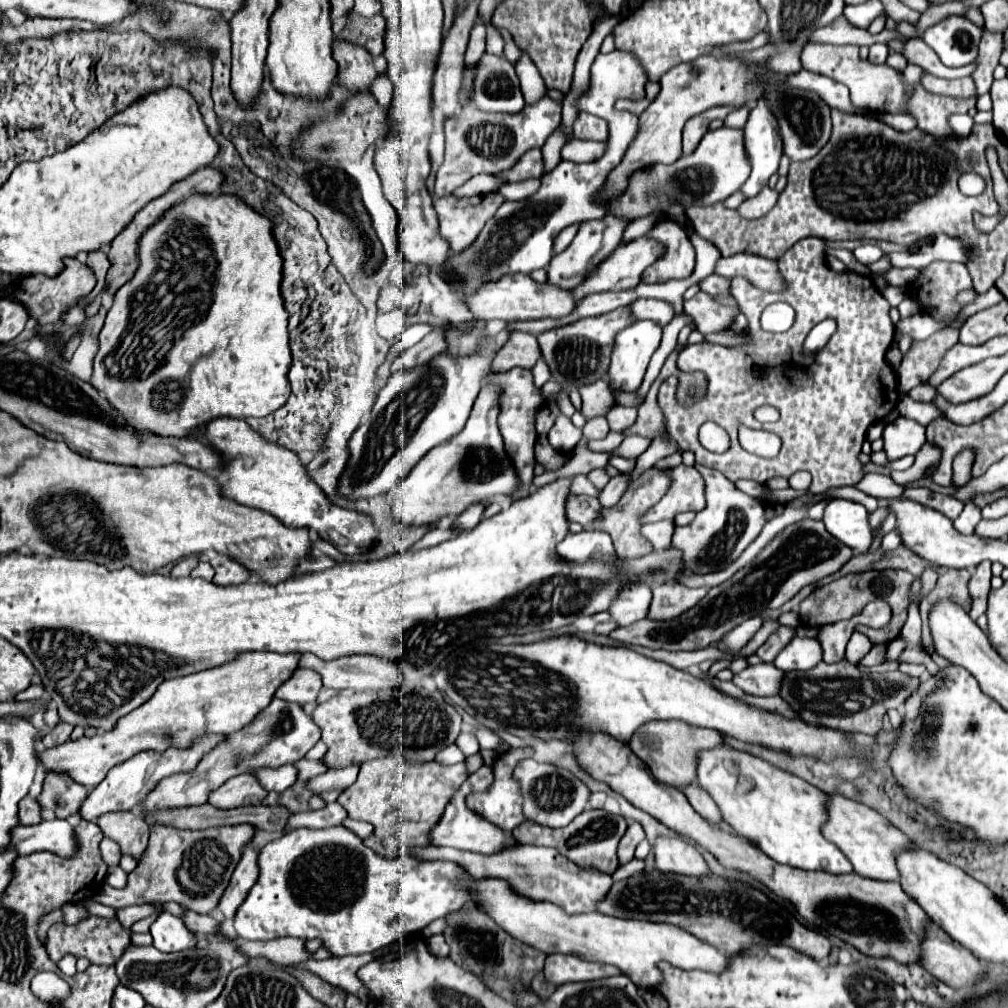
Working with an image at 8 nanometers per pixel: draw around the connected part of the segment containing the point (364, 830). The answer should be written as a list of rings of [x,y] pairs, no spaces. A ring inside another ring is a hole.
[[[347,818],[347,820],[343,822],[343,826],[345,826],[345,828],[349,828],[351,832],[355,832],[357,836],[361,836],[363,840],[365,840],[365,838],[369,838],[369,836],[373,834],[373,826],[371,826],[369,822],[357,822],[357,820]]]

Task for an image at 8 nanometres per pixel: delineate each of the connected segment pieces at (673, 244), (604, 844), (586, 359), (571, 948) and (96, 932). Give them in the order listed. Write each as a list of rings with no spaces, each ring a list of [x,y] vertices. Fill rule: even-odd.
[[[661,220],[649,232],[653,238],[661,240],[667,252],[651,264],[641,280],[648,284],[661,283],[671,278],[687,278],[695,268],[695,250],[681,226],[671,220]]]
[[[585,810],[565,828],[549,828],[537,822],[525,822],[513,830],[513,838],[517,842],[537,844],[537,846],[551,846],[561,856],[575,862],[579,868],[597,868],[603,874],[613,874],[617,870],[617,844],[627,830],[627,822],[623,816],[609,814],[605,810]]]
[[[629,306],[617,308],[609,314],[593,316],[593,318],[583,318],[553,330],[547,330],[537,336],[539,346],[541,346],[541,356],[547,362],[553,380],[561,384],[591,384],[605,376],[609,368],[609,356],[613,348],[613,336],[625,328],[625,324],[631,324],[633,318],[629,316]]]
[[[475,880],[473,882],[473,900],[483,904],[489,918],[493,918],[501,928],[511,936],[533,944],[533,948],[545,954],[573,954],[589,962],[611,964],[621,970],[637,988],[657,988],[663,984],[663,972],[659,962],[667,962],[675,968],[685,970],[705,970],[705,972],[725,972],[731,964],[731,958],[711,944],[699,940],[697,936],[685,932],[683,928],[671,924],[655,924],[647,920],[623,920],[605,916],[601,912],[565,916],[561,908],[549,902],[533,902],[523,896],[517,896],[509,884],[501,880]]]
[[[89,916],[75,926],[67,926],[61,922],[53,924],[47,932],[47,942],[45,942],[47,954],[53,962],[61,960],[65,952],[73,952],[77,958],[85,956],[91,964],[115,964],[129,946],[131,946],[131,932],[121,928],[119,920],[109,920],[101,916]]]

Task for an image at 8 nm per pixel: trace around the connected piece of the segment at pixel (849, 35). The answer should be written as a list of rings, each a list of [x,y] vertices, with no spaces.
[[[843,16],[837,24],[831,24],[829,28],[817,28],[807,44],[857,44],[857,46],[871,46],[875,43],[885,43],[893,39],[899,39],[900,34],[896,30],[884,29],[877,35],[871,35],[867,30],[853,28]]]

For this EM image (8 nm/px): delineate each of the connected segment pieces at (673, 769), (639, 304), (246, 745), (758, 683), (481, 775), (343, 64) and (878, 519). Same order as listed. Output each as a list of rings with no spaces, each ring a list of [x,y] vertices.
[[[677,720],[643,724],[629,744],[629,748],[649,764],[653,776],[663,784],[683,788],[697,780],[697,756],[703,750],[711,750],[723,744],[723,734],[707,728],[689,728],[689,724],[677,724]]]
[[[639,298],[631,304],[631,314],[637,320],[641,320],[641,318],[657,320],[661,326],[665,326],[675,316],[675,310],[669,302],[655,300],[655,298]]]
[[[273,698],[271,704],[265,710],[261,710],[245,728],[229,734],[229,738],[223,744],[211,750],[193,770],[193,774],[169,776],[161,784],[157,784],[157,788],[143,802],[143,808],[151,812],[157,808],[183,808],[183,806],[205,804],[207,794],[213,788],[219,788],[231,776],[243,774],[249,768],[259,768],[259,766],[277,768],[283,764],[293,764],[301,760],[307,754],[307,750],[315,746],[319,738],[321,738],[319,726],[313,722],[309,714],[305,714],[305,710],[299,704]]]
[[[773,664],[747,666],[743,672],[733,676],[733,684],[751,696],[775,696],[779,682],[781,670],[777,670]]]
[[[481,766],[475,774],[471,774],[471,776],[459,786],[459,790],[453,794],[453,798],[451,798],[449,804],[445,806],[443,816],[439,818],[439,822],[437,822],[437,824],[431,828],[431,832],[429,832],[431,844],[435,844],[435,846],[453,846],[453,848],[459,848],[459,850],[471,850],[471,852],[481,852],[481,854],[497,852],[497,850],[501,850],[505,844],[515,844],[515,840],[513,840],[511,836],[507,836],[507,834],[501,832],[497,826],[489,824],[485,818],[477,816],[475,812],[471,812],[471,810],[465,806],[465,798],[467,798],[469,792],[485,790],[485,788],[489,788],[491,782],[493,782],[491,768],[489,768],[489,766]]]
[[[335,40],[337,48],[333,50],[333,58],[339,64],[337,70],[337,84],[347,88],[351,94],[365,94],[371,90],[371,84],[379,76],[373,56],[355,44]]]
[[[879,504],[879,508],[869,516],[869,524],[871,524],[871,528],[873,530],[877,530],[879,526],[881,526],[881,522],[885,520],[885,516],[889,514],[889,508],[887,508],[887,504]]]

